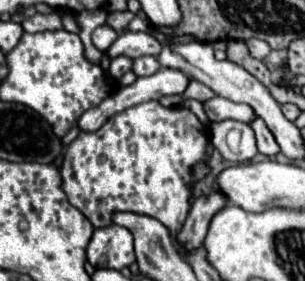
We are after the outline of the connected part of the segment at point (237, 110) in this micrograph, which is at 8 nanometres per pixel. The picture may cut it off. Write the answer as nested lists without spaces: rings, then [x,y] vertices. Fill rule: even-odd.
[[[218,95],[204,101],[204,111],[206,111],[210,121],[238,119],[238,121],[244,121],[244,123],[252,123],[256,119],[256,113],[250,105],[234,103],[230,99],[224,99],[224,97],[218,97]]]

